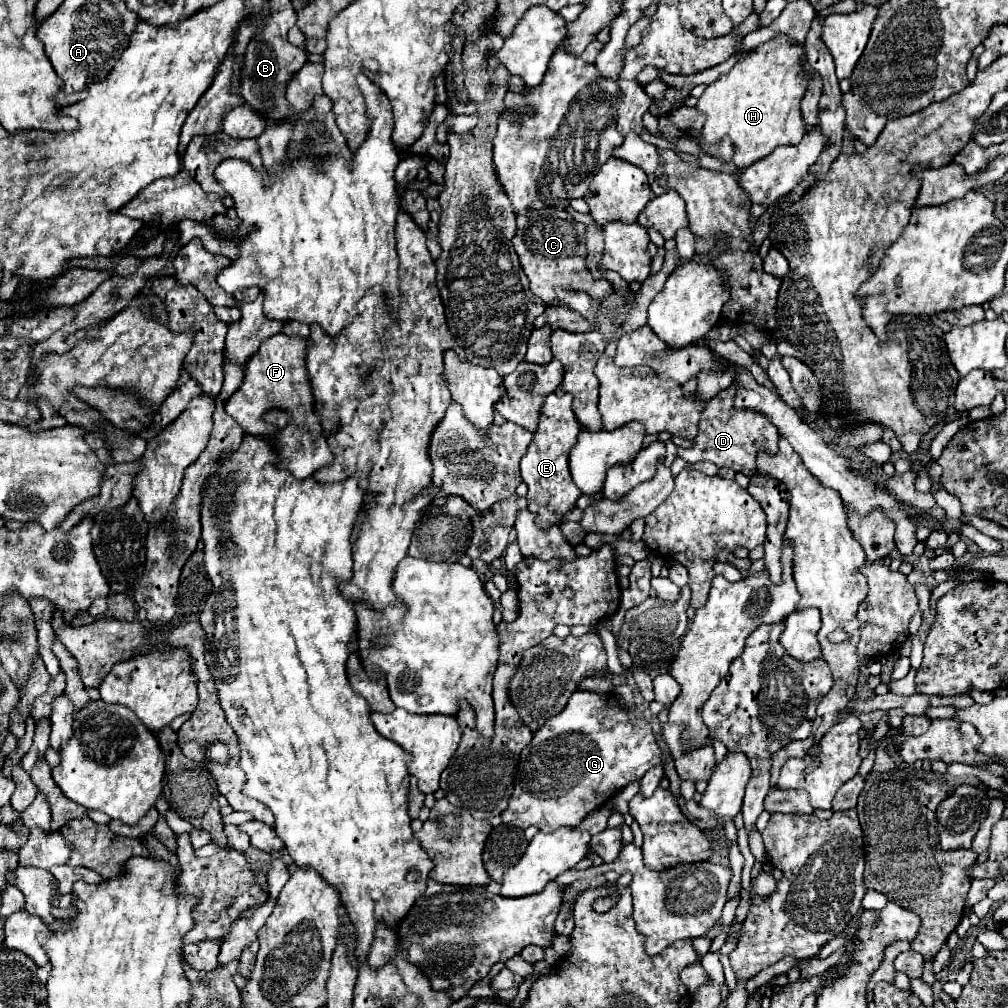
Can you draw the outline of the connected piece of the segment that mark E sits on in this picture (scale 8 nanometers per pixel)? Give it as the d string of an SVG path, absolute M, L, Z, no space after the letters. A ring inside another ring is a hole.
M554 392L546 394L534 440L530 442L524 458L520 460L522 480L528 484L528 510L532 510L540 528L548 528L548 524L558 524L562 516L574 508L574 502L582 494L568 472L568 454L578 442L578 434L580 422L572 412L572 396L556 396Z

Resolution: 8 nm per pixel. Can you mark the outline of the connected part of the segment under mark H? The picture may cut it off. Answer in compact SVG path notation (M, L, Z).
M778 36L778 40L758 46L728 74L722 74L712 86L708 86L696 104L706 118L700 142L718 144L724 138L730 138L734 146L732 162L738 170L766 158L776 146L798 144L806 134L800 116L800 96L804 96L808 86L808 78L802 74L800 56L802 48L798 44Z

